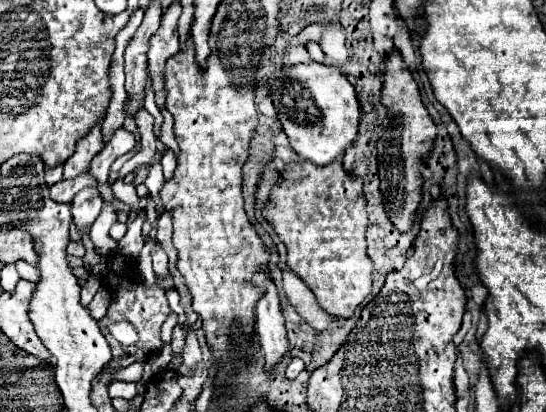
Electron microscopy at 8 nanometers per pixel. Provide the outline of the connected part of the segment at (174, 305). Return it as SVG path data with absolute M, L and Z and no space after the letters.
M169 289L166 291L166 296L170 309L178 315L178 323L186 323L186 315L184 315L184 309L180 305L178 292L175 289Z

